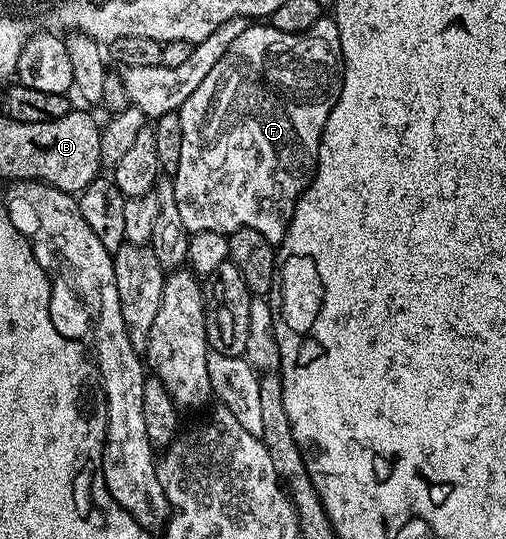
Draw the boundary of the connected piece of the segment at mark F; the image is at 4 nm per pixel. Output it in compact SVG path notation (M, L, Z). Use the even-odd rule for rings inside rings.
M323 17L299 35L292 33L280 33L280 29L269 25L247 25L244 33L228 45L224 57L212 65L212 73L200 81L200 89L184 101L184 105L178 111L180 117L180 129L184 129L184 145L180 145L180 165L172 177L174 180L174 192L176 193L176 209L180 209L180 217L184 220L186 230L195 231L221 231L229 233L239 231L247 227L256 229L256 233L264 233L268 241L275 245L281 244L282 238L286 236L288 225L292 221L294 206L298 198L306 191L306 186L314 178L314 171L318 168L318 150L324 133L324 125L328 121L328 113L336 105L336 101L342 92L342 46L340 45L340 33L338 26L334 24L333 18Z

